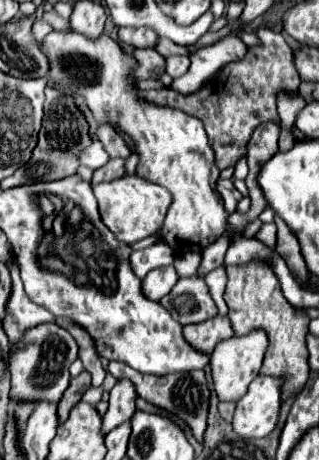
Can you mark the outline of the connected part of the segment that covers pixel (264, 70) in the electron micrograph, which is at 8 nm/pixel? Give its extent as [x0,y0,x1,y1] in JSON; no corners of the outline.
[142,29,300,169]

